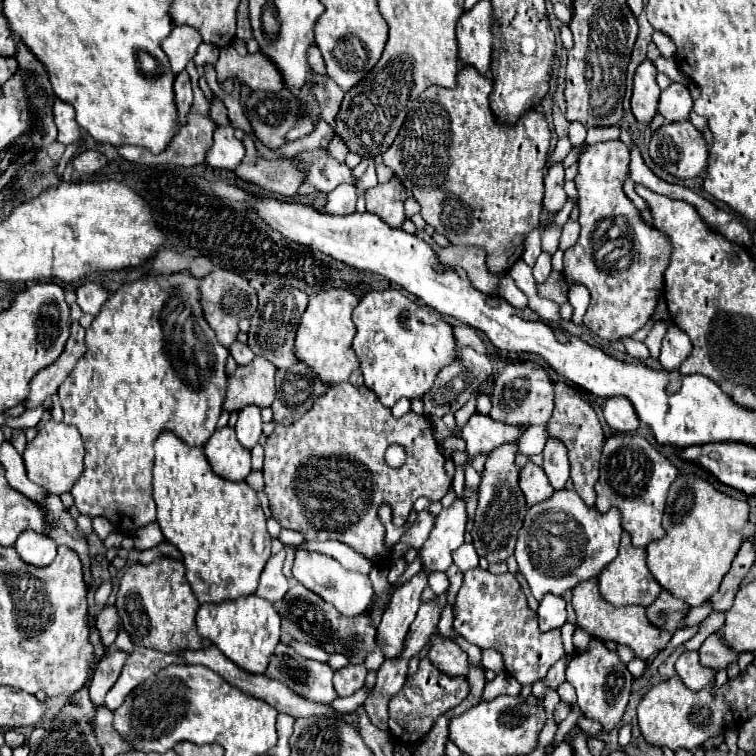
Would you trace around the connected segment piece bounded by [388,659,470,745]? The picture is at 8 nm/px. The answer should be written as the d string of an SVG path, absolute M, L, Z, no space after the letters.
M422 659L418 671L406 679L402 691L398 691L398 695L394 695L388 703L390 737L398 745L418 743L434 727L434 721L440 715L444 715L448 709L454 709L456 705L460 705L468 695L470 695L470 683L466 677L446 675L444 671L438 671L434 667L434 663L430 663L430 659Z

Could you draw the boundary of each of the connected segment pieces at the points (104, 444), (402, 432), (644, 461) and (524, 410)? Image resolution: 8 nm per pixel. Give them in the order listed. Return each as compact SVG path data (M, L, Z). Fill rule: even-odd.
M178 271L178 273L170 273L170 275L156 275L156 277L142 277L138 281L132 283L124 283L110 299L106 299L102 311L94 317L88 333L86 333L86 347L88 351L78 359L76 367L72 369L72 373L66 377L66 381L60 385L58 389L58 397L64 409L64 423L72 425L80 431L82 439L84 439L84 447L86 447L86 455L84 455L84 471L80 475L80 479L76 481L76 485L72 487L72 497L74 497L74 505L78 507L80 513L96 517L108 517L112 519L112 523L118 527L120 533L136 533L136 529L156 521L156 503L152 496L152 469L154 467L154 455L152 448L154 439L158 437L160 431L170 429L176 435L180 435L188 445L204 445L208 441L208 437L216 431L216 421L220 419L222 413L222 403L226 399L226 359L230 357L228 347L224 347L218 339L214 329L208 325L206 317L204 317L204 309L200 303L200 291L198 291L200 279L192 277L188 271Z
M338 383L328 393L320 395L312 409L292 425L276 425L264 445L264 481L266 495L270 499L272 517L284 527L302 533L308 541L340 541L364 555L372 563L388 561L390 547L386 547L386 529L378 519L378 507L388 503L394 509L394 525L402 527L418 497L440 501L450 487L450 479L444 471L444 455L434 439L430 421L424 415L408 413L402 419L392 415L392 409L378 401L378 395L368 387L356 387L352 383ZM390 445L402 445L406 451L406 463L398 469L390 467L384 459Z
M610 435L604 443L600 459L600 479L596 483L596 509L606 513L610 507L622 511L622 529L630 533L634 547L646 547L654 539L666 535L662 515L666 507L668 487L676 479L678 469L640 435Z
M534 361L512 363L498 377L492 389L492 419L510 425L546 425L550 421L554 409L554 381L542 365Z

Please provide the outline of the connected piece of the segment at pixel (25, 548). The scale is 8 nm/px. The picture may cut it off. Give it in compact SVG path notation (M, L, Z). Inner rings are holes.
M24 531L18 541L14 543L18 555L36 567L46 567L56 557L56 543L46 533L36 531Z

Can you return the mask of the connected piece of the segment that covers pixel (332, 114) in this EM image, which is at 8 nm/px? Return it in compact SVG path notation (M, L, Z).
M328 79L326 87L322 87L320 83L316 85L316 99L322 107L322 119L328 121L330 125L334 125L336 115L338 115L340 105L342 105L342 99L344 99L344 91L332 79Z

